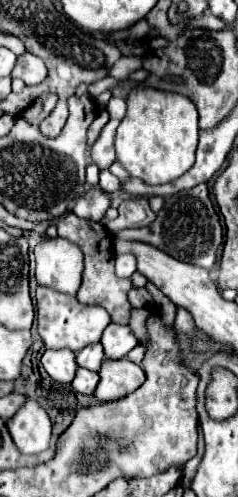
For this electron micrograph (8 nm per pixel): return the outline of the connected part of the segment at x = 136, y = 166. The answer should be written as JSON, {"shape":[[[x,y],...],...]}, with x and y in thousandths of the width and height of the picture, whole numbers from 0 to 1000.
{"shape":[[[563,173],[529,193],[529,233],[487,266],[496,326],[546,354],[597,358],[613,370],[697,370],[815,330],[832,290],[832,221],[815,205],[739,185]]]}

